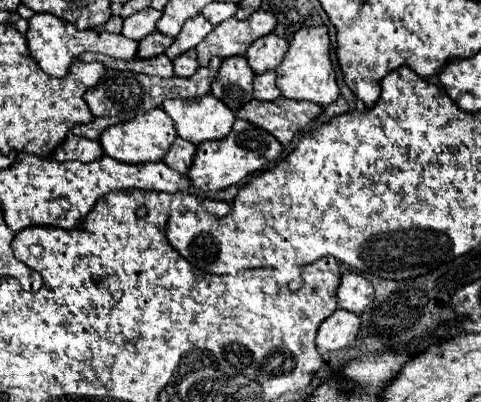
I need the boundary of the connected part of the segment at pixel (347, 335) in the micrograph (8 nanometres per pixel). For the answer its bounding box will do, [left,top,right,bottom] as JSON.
[316,308,360,350]

